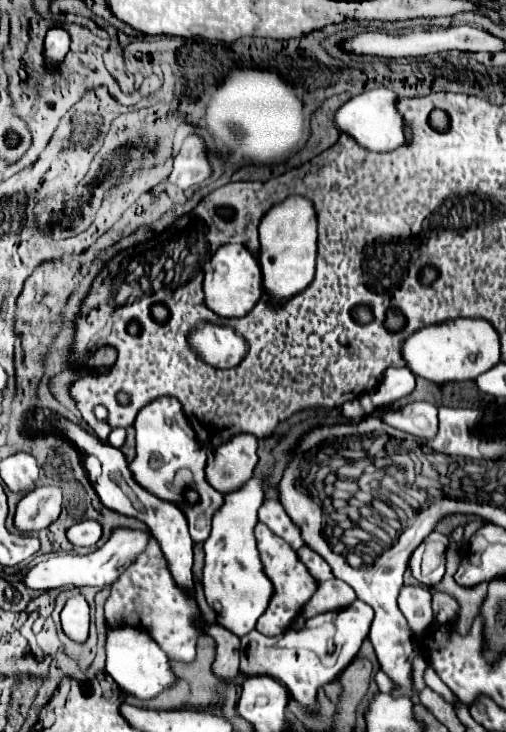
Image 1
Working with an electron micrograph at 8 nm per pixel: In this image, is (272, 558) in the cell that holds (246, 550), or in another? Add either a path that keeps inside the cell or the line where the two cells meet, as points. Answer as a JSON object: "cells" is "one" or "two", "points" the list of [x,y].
{"cells":"two","points":[[255,629],[257,620],[265,613],[267,606],[269,606],[272,594],[272,584],[263,572],[261,557],[259,556],[253,534],[258,521]]}

